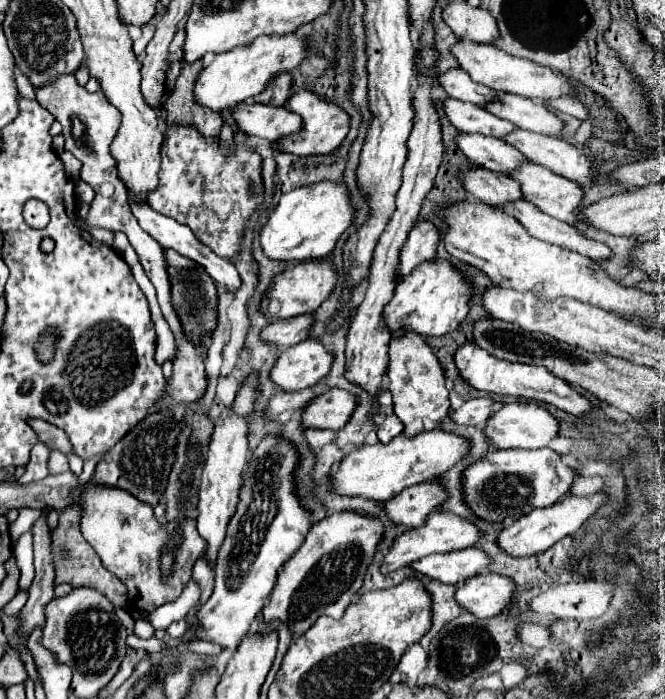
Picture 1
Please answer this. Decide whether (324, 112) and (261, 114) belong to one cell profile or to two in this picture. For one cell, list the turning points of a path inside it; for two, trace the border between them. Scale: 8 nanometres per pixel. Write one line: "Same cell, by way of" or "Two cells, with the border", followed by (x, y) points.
Two cells, with the border (273, 144), (281, 140), (282, 137), (291, 136), (302, 129), (302, 120), (299, 118), (299, 115), (290, 111), (286, 106)

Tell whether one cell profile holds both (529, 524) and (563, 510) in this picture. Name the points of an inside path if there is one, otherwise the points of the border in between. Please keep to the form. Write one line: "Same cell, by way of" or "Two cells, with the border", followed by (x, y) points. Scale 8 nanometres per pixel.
Same cell, by way of (546, 520)

